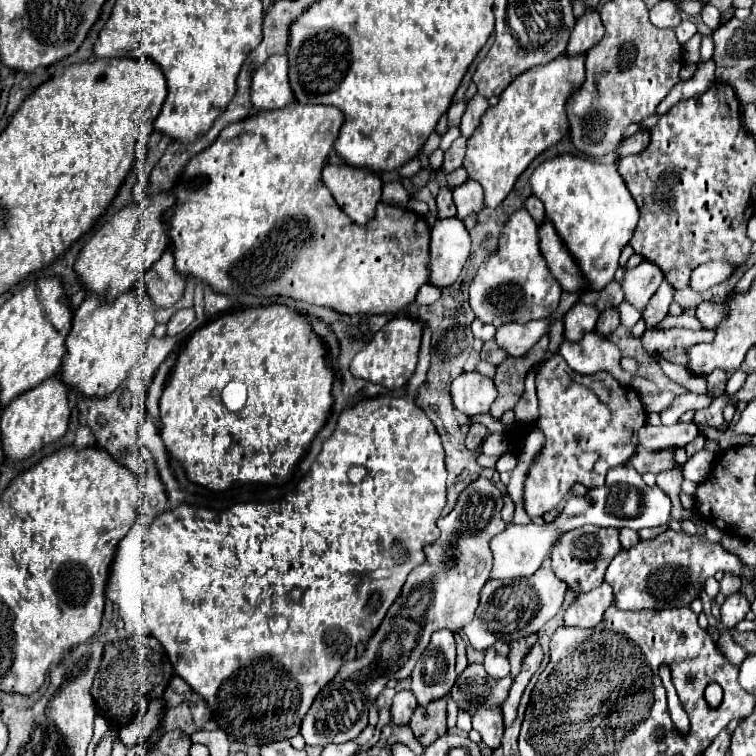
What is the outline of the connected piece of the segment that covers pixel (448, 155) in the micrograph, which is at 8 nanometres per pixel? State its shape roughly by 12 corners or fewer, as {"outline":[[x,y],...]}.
{"outline":[[466,137],[444,153],[444,173],[458,169],[466,155]]}

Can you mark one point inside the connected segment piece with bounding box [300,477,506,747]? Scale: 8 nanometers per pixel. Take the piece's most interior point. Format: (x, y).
(443, 593)

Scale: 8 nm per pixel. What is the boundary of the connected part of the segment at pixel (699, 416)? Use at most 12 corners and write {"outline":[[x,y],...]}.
{"outline":[[726,395],[714,399],[708,409],[696,411],[694,423],[726,431],[722,417]]}

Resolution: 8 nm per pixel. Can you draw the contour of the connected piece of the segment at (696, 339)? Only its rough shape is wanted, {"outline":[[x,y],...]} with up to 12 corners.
{"outline":[[646,329],[646,353],[686,363],[684,349],[710,343],[714,331]]}

